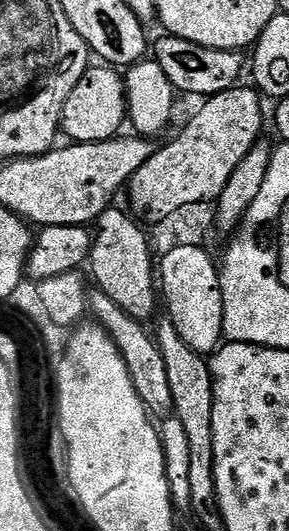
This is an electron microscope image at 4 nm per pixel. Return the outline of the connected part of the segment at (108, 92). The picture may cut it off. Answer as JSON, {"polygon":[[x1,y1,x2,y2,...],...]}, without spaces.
{"polygon":[[110,66,98,67,102,68,87,68,84,78,80,78,72,94,68,94,68,102,64,102,60,132,63,137,67,136,67,141,75,144,95,144,115,139,123,131,122,123,125,125,128,120,123,73]]}

